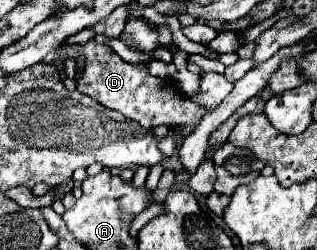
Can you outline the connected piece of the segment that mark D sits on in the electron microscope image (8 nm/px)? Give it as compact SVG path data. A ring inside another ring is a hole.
M87 43L81 49L69 49L67 53L61 55L61 61L73 59L77 55L77 51L85 55L83 71L77 71L77 89L81 93L87 93L89 97L93 97L101 105L123 113L127 119L139 121L143 127L169 125L169 127L195 129L195 125L199 125L199 121L207 113L207 109L193 103L191 99L183 97L173 79L151 77L143 63L141 65L125 63L115 51L111 51L105 45Z

